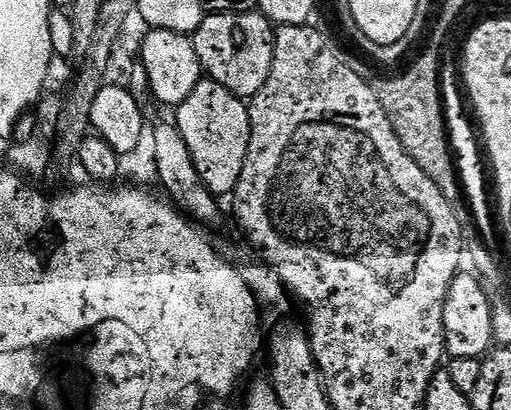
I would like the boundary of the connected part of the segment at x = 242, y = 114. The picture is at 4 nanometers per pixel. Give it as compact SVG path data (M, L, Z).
M203 78L195 90L191 90L189 97L176 105L175 112L177 129L183 134L183 142L187 142L187 150L191 150L199 178L203 178L209 191L214 194L232 193L248 154L249 109L246 101L219 86L219 82Z

